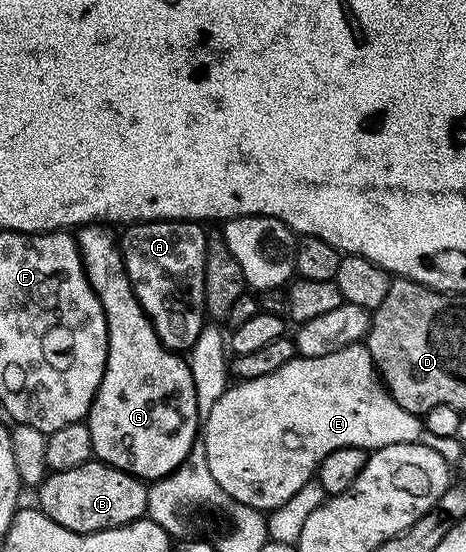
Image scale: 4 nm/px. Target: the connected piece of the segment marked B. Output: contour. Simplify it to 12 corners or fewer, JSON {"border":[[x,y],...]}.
{"border":[[91,459],[51,472],[36,505],[68,531],[143,520],[147,482]]}

